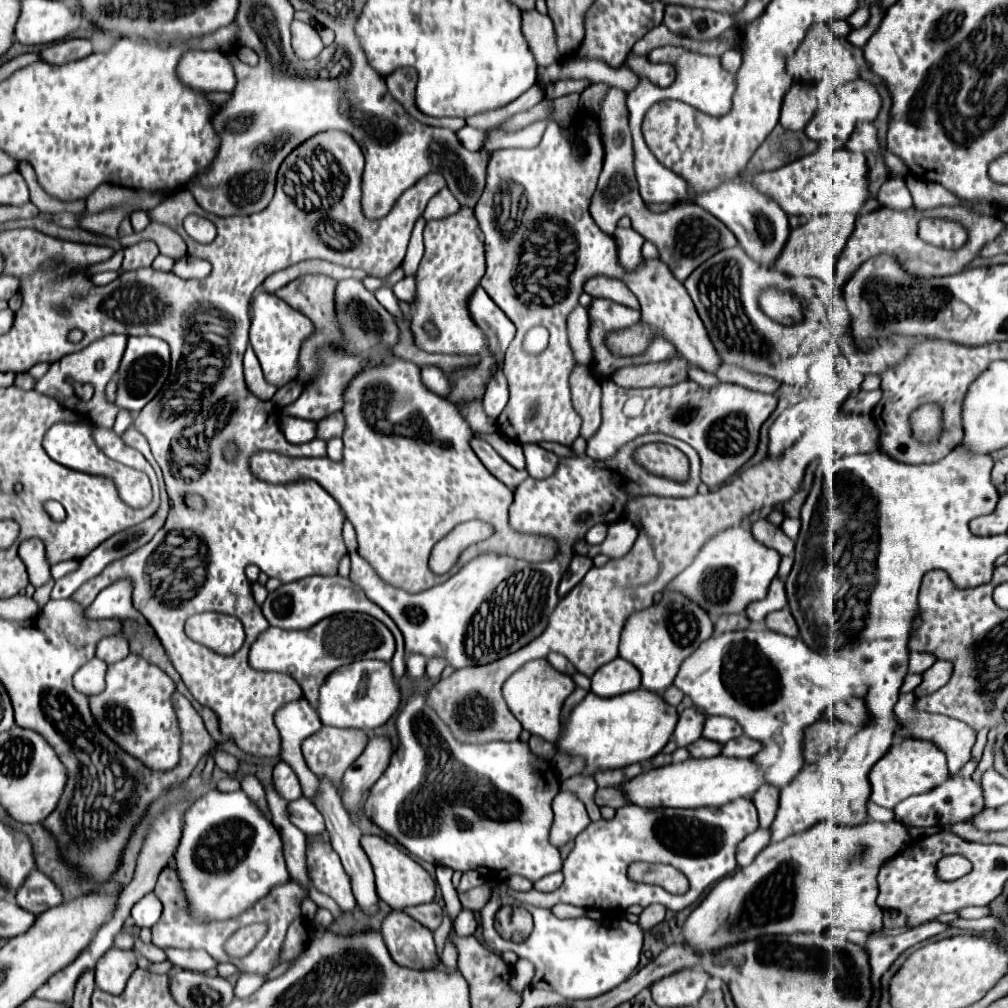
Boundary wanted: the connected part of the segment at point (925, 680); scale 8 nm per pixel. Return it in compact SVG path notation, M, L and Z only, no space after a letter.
M936 660L924 674L922 674L922 682L920 686L914 690L914 696L920 698L920 696L928 696L932 692L936 692L938 688L942 688L948 678L952 674L952 664L950 662L944 662L944 660Z

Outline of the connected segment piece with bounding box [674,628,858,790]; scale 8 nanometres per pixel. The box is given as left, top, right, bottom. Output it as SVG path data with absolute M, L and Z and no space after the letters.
M748 628L712 636L708 638L708 642L702 642L700 648L688 660L682 662L674 686L680 688L684 696L688 696L696 706L696 710L700 710L702 714L732 718L740 724L740 728L748 738L762 742L764 748L760 754L756 754L754 760L762 766L766 782L782 790L806 766L802 756L804 730L814 722L818 722L820 718L824 718L832 704L844 698L854 698L858 686L858 672L856 666L852 666L850 662L842 662L840 656L830 654L826 656L814 652L800 638L782 636L768 628L764 630Z

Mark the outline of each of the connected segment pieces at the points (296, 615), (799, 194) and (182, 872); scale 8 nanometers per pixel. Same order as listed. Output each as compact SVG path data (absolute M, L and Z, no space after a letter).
M338 574L336 576L308 576L308 578L302 578L302 580L296 580L296 582L282 584L278 590L268 594L266 602L262 604L262 612L264 612L266 620L270 622L270 626L278 626L278 628L284 628L284 630L306 630L306 628L314 626L316 622L320 622L322 618L328 618L328 616L340 614L340 612L370 614L370 616L378 618L380 622L384 622L398 636L396 654L394 654L390 666L392 666L394 678L404 676L404 642L402 642L402 634L396 630L390 616L380 606L370 602L366 598L366 594L356 584L350 582L350 578L342 578Z
M818 150L798 158L780 170L754 174L754 186L774 198L786 214L794 216L824 216L824 214L858 214L870 200L866 156L850 150Z
M244 790L206 792L204 798L200 798L186 814L184 834L174 860L176 860L176 870L180 876L182 888L190 902L190 910L204 920L228 920L244 912L258 898L266 896L272 886L286 882L290 876L282 856L282 842L280 842L278 830L258 808L258 804L244 794Z

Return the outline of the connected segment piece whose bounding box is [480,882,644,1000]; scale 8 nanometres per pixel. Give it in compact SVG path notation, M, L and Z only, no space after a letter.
M502 882L488 904L480 910L480 922L482 922L482 936L488 944L490 950L494 952L514 952L518 958L524 958L532 962L534 966L534 978L530 982L532 988L540 990L550 990L556 992L564 998L596 998L600 994L606 994L608 990L616 988L620 982L630 978L630 974L636 970L640 962L640 952L642 952L642 938L644 932L636 922L628 922L626 918L616 918L616 924L610 922L600 922L600 920L590 920L590 918L572 918L572 920L562 920L552 914L548 908L536 908L532 904L526 904L526 910L534 916L534 930L522 944L514 944L510 940L504 940L498 936L494 930L494 914L502 904L518 904L522 906L520 900L516 900L510 894L510 886Z

